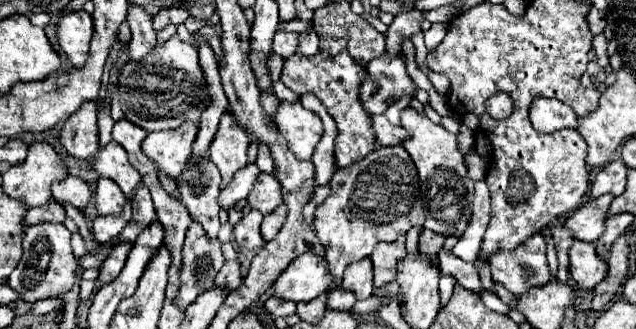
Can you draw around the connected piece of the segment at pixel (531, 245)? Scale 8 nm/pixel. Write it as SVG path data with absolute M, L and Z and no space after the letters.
M535 234L517 250L497 252L489 260L489 268L493 280L503 284L515 296L525 294L531 286L545 286L553 278L545 258L543 234Z

